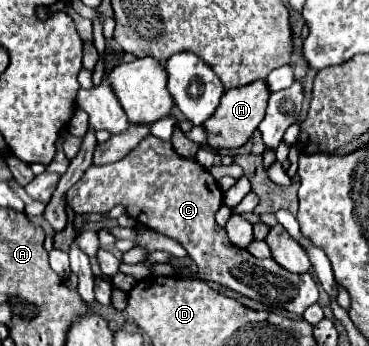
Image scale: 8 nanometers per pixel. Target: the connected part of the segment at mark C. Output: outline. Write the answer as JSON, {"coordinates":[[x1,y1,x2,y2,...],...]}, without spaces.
{"coordinates":[[149,135,147,139,143,139,137,145,137,149,133,149,121,161,111,163,111,165,91,165,83,177,67,191,67,205,75,213,103,213,103,211,111,211,115,205,123,205,137,223,141,223,149,229,155,229,165,237,179,241,185,247,185,251,189,253,189,257,197,263,197,279,219,283,219,285,229,287,263,305,273,305,273,307,281,305,283,309,287,309,295,315,303,315,303,311,309,305,317,303,317,299,319,299,319,289,317,289,317,283,311,273,303,273,303,275,289,273,289,271,281,269,281,265,277,265,277,261,257,259,247,249,237,249,229,241,225,229,219,227,215,221,215,213,223,205,223,191,221,191,219,183,197,161,181,157,173,149,171,141,163,141,159,137]]}

